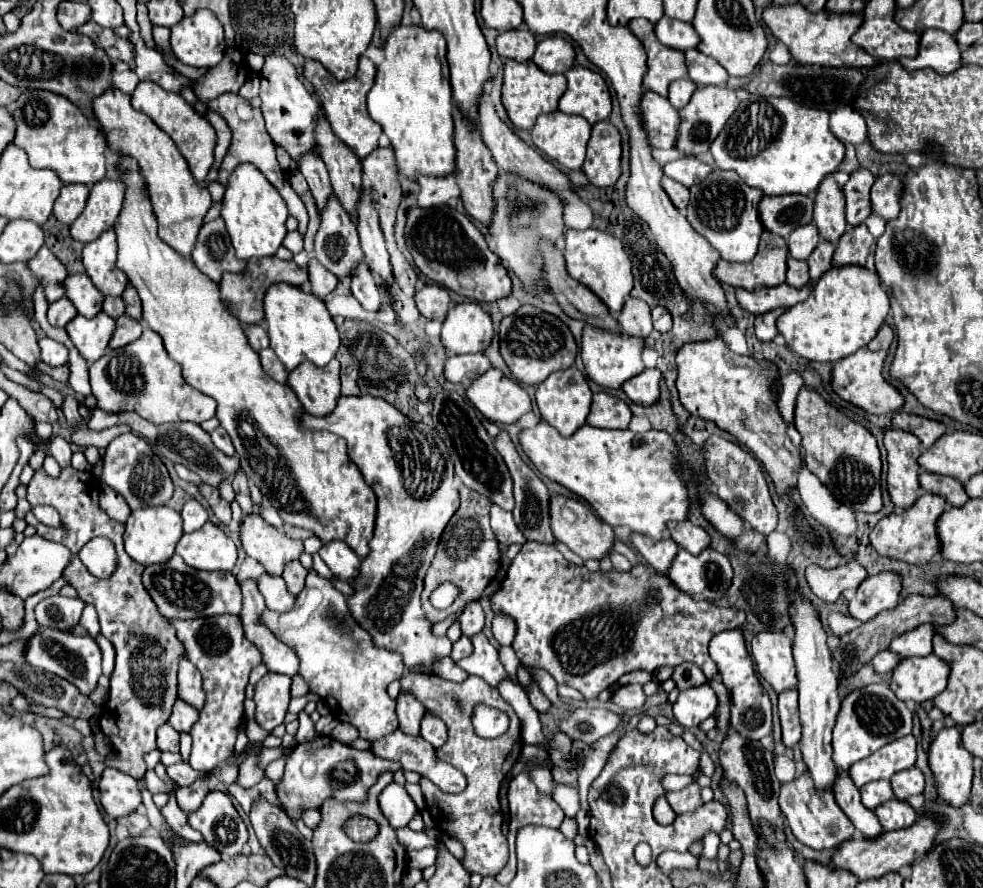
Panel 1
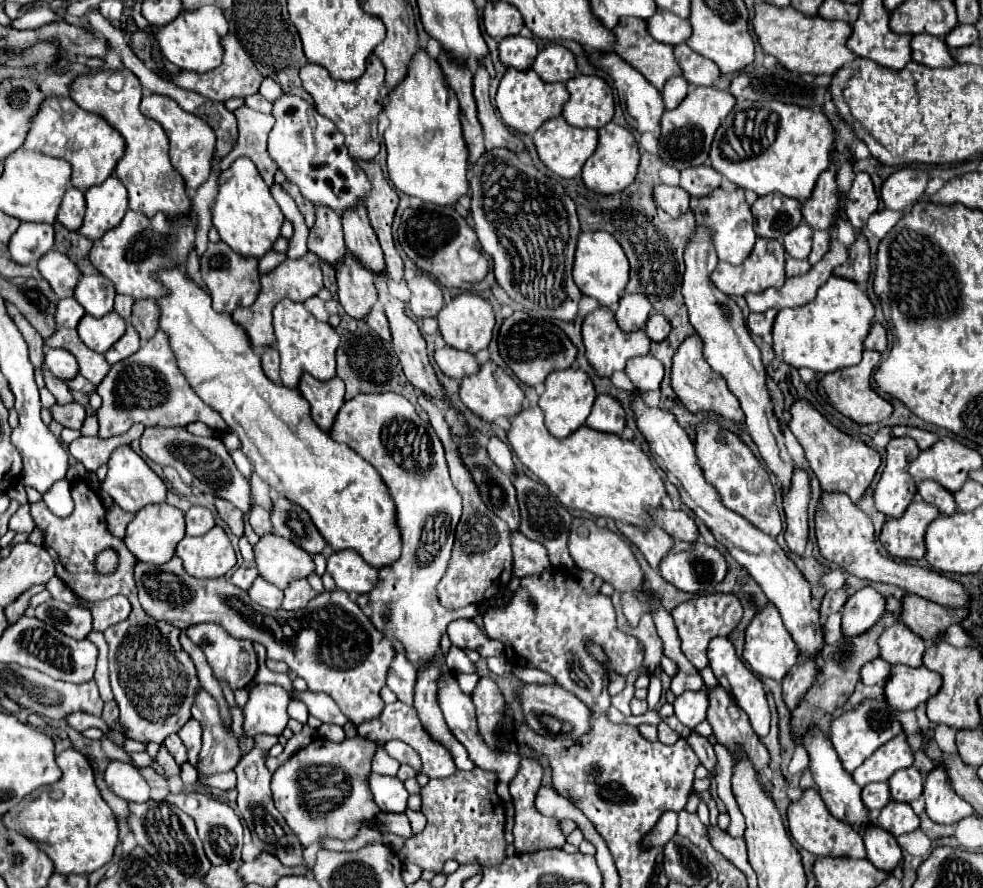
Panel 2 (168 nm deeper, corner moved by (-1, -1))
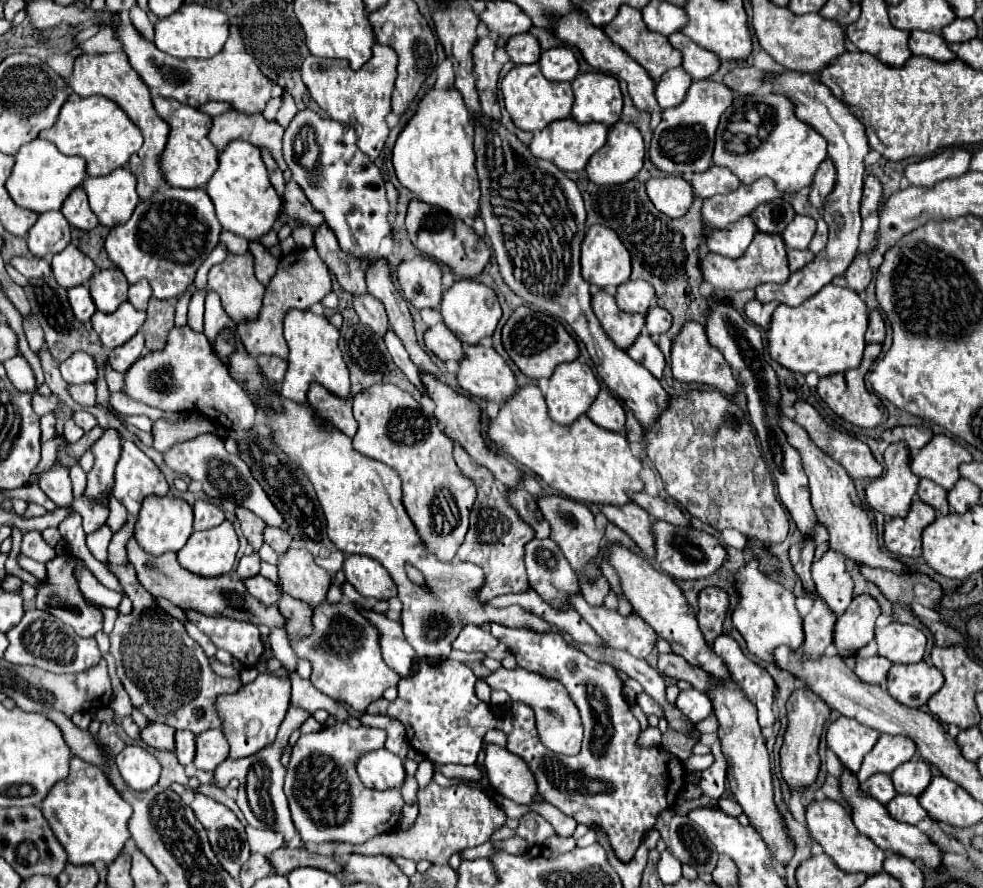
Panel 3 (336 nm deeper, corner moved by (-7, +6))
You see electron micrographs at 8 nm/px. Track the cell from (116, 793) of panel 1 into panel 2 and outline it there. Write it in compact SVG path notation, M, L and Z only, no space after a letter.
M111 762L103 774L105 784L113 794L127 802L147 802L149 784L129 762Z

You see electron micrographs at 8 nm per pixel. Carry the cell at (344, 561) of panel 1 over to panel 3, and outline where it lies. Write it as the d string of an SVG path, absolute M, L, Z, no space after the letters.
M349 555L347 563L343 565L343 571L345 571L347 581L363 597L383 601L383 599L397 595L397 587L393 583L391 575L385 571L385 567L379 561L375 561L371 557Z

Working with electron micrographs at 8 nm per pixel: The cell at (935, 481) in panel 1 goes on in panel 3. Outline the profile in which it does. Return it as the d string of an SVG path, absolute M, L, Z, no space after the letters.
M921 479L919 487L917 487L917 497L919 497L919 501L931 505L941 515L949 515L947 491L943 487L939 487L937 483L931 483L929 479Z

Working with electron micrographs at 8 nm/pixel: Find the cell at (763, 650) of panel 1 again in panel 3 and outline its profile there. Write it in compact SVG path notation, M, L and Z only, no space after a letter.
M749 557L747 563L735 573L735 589L739 593L739 603L731 613L735 629L743 635L747 649L761 661L773 663L771 651L779 645L799 649L803 645L803 619L795 607L795 595L783 587L775 577L765 575L759 569L759 561Z

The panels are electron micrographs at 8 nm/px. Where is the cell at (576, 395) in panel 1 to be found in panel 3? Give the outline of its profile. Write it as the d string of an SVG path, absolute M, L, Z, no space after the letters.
M579 361L559 365L549 379L549 391L545 395L547 407L549 407L549 417L559 425L571 425L579 415L583 415L591 407L599 389L601 389L599 379L595 377L595 373L589 365L583 365Z

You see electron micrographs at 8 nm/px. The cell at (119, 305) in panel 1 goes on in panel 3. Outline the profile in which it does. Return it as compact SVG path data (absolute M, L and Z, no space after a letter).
M141 279L139 283L135 283L135 285L129 287L129 303L131 303L135 309L145 311L151 295L153 295L153 291L151 291L151 285L149 285L147 279Z

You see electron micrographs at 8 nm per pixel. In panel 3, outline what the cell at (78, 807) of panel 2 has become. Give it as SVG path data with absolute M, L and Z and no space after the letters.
M79 757L71 759L69 777L51 789L51 795L47 795L47 801L41 809L51 823L55 837L65 847L69 863L85 865L103 861L109 865L115 861L125 841L129 839L127 821L131 817L131 807L97 765L85 763Z

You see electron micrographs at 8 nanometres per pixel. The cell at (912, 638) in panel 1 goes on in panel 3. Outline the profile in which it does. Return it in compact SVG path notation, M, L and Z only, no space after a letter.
M889 623L875 631L879 655L891 663L919 663L925 653L925 633L913 625Z

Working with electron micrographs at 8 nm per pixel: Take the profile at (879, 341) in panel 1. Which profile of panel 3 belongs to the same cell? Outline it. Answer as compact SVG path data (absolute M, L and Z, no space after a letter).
M869 311L869 329L865 333L867 343L883 343L885 339L885 323L879 311Z

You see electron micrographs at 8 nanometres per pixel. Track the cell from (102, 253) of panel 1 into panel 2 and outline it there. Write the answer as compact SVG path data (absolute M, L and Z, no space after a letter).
M127 210L125 218L115 228L111 228L109 232L105 232L103 238L93 242L89 260L99 274L103 274L115 284L117 294L155 300L165 294L165 288L151 278L153 272L175 264L183 266L187 262L189 250L195 244L193 240L195 240L195 226L189 216L177 220L169 220L165 218L165 214L157 214L155 218L145 218L143 214Z

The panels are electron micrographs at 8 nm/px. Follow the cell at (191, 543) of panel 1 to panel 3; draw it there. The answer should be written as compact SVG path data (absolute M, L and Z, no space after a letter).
M229 521L207 531L195 531L189 543L177 553L177 561L187 571L201 577L219 577L233 569L239 539Z

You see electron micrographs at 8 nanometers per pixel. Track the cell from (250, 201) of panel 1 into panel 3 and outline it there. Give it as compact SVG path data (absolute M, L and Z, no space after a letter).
M231 141L219 153L219 169L207 183L207 193L215 205L215 213L225 231L231 231L247 241L261 239L277 221L281 197L275 193L259 149L247 141Z

